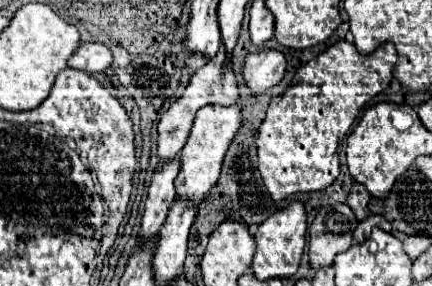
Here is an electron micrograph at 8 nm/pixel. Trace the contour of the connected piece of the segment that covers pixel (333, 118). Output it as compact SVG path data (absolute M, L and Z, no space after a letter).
M337 41L303 65L285 93L271 99L267 117L259 127L257 155L261 179L275 201L301 191L321 191L337 179L339 143L351 131L365 103L391 83L395 61L393 43L383 43L373 53L363 55L353 43Z

